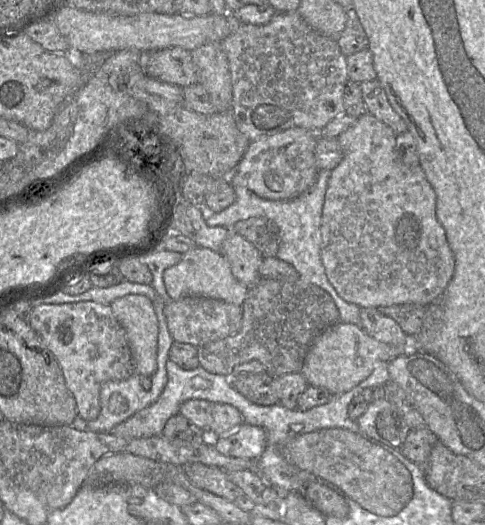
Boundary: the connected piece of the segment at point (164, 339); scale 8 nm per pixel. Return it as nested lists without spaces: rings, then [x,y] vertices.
[[[156,292],[156,299],[154,300],[153,306],[154,310],[157,311],[159,316],[157,317],[159,322],[159,333],[157,349],[157,370],[151,376],[151,389],[145,390],[142,387],[141,374],[139,374],[138,372],[135,372],[126,380],[105,382],[100,389],[100,414],[95,420],[87,422],[88,430],[90,430],[90,432],[109,433],[109,431],[112,430],[116,425],[122,423],[138,411],[154,403],[163,392],[168,380],[166,363],[169,359],[169,350],[172,343],[174,342],[169,332],[167,320],[164,314],[165,304],[166,303],[163,298]]]

